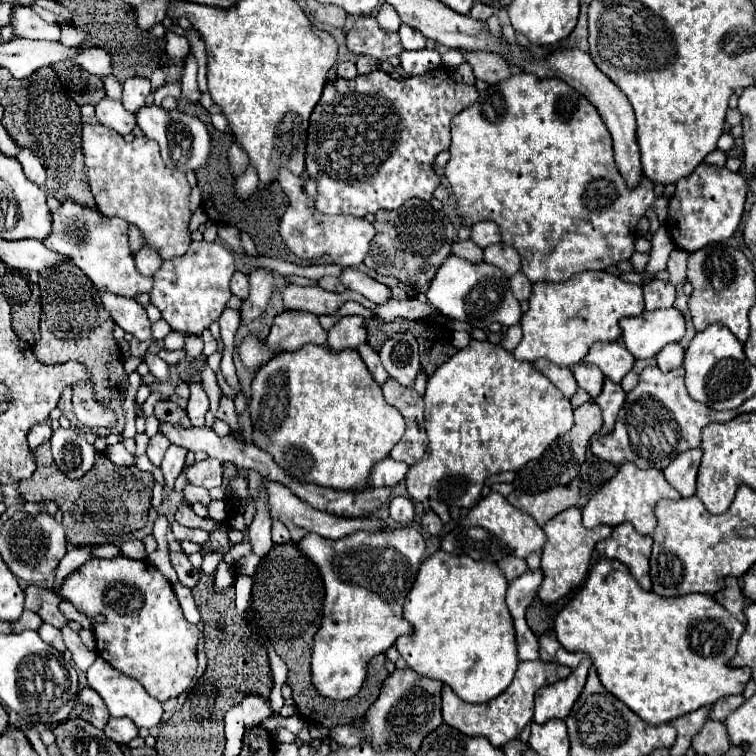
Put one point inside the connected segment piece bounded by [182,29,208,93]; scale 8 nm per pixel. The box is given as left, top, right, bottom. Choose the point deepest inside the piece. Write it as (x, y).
(196, 46)

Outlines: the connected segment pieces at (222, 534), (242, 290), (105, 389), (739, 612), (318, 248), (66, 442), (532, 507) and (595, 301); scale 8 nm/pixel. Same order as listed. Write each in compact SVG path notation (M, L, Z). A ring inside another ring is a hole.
M220 523L220 529L210 533L210 541L202 545L202 551L220 551L220 553L228 553L230 551L230 543L228 543L228 527L224 523Z
M236 271L236 273L232 275L232 281L230 281L232 293L234 293L236 297L240 297L240 299L246 299L246 297L248 297L248 287L250 287L248 275L242 273L242 271Z
M64 261L46 271L40 271L38 287L42 297L42 317L40 343L34 347L36 359L46 365L80 361L90 375L98 400L109 407L113 403L112 409L117 416L117 424L113 428L95 427L89 430L97 436L121 433L124 429L121 401L128 390L129 380L122 369L122 355L118 351L118 343L112 335L114 321L110 313L102 307L98 291L94 289L92 281L82 273L82 269L78 269L72 261Z
M728 577L726 579L726 589L722 589L720 593L714 595L718 603L722 603L736 619L740 619L744 623L746 615L744 615L744 607L748 605L748 599L744 597L742 593L742 587L740 587L740 579L736 577Z
M280 167L280 171L278 171L278 183L280 183L284 195L288 197L288 207L280 219L278 231L280 231L280 237L284 239L284 243L288 245L288 249L296 257L310 261L310 259L318 259L322 255L330 255L334 259L334 263L338 263L342 267L358 267L364 261L364 257L368 255L368 249L370 249L370 241L376 235L376 229L370 221L366 221L362 217L352 217L352 215L334 215L334 217L320 215L320 211L316 211L316 207L314 207L316 183L312 183L312 179L308 179L308 177L292 175L284 167Z
M60 427L52 433L50 443L56 465L70 479L80 479L94 465L96 449L86 441L86 437L78 429Z
M588 455L588 459L582 463L582 467L580 467L580 473L578 473L578 477L570 483L570 485L566 485L566 487L552 487L552 489L548 489L548 491L542 491L542 493L532 493L532 495L528 495L528 493L520 493L520 491L514 491L512 495L508 495L508 503L512 503L514 507L518 507L520 511L524 511L524 513L528 513L530 517L534 517L536 519L536 523L540 525L540 527L544 527L554 515L558 515L560 511L564 511L564 509L568 509L568 507L584 507L586 503L588 503L588 499L592 497L592 493L596 491L596 489L600 489L600 485L604 483L604 481L608 481L614 473L616 473L616 469L618 467L612 467L610 463L604 463L604 461L600 461L600 459L594 459L592 455Z
M606 271L580 273L564 283L538 281L528 303L530 309L520 321L524 337L514 349L514 357L520 361L544 357L562 367L580 363L596 341L618 341L622 335L618 321L622 317L642 315L644 311L642 285L626 283Z

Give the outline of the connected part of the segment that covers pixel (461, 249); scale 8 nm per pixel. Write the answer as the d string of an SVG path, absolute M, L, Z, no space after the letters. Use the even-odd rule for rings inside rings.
M466 239L466 241L456 241L456 243L452 245L452 253L458 255L458 257L468 259L470 263L480 263L480 261L482 261L482 249L480 249L474 241L470 241L470 239Z

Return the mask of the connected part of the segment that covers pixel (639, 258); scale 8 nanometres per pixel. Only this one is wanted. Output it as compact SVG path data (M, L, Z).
M635 251L630 258L630 262L633 265L633 271L641 273L645 270L645 267L649 260L649 253L641 253Z

